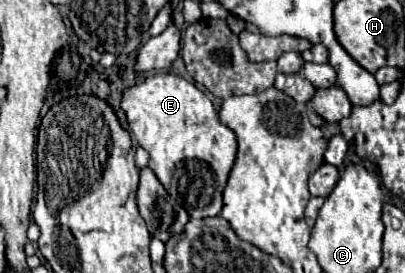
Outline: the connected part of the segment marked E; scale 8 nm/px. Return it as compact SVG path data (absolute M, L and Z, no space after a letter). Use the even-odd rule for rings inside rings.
M153 74L125 90L121 108L125 110L133 138L139 142L139 146L143 146L149 152L149 168L155 172L169 196L187 210L189 218L217 216L223 206L223 188L235 164L237 138L235 132L219 120L213 102L183 76Z

